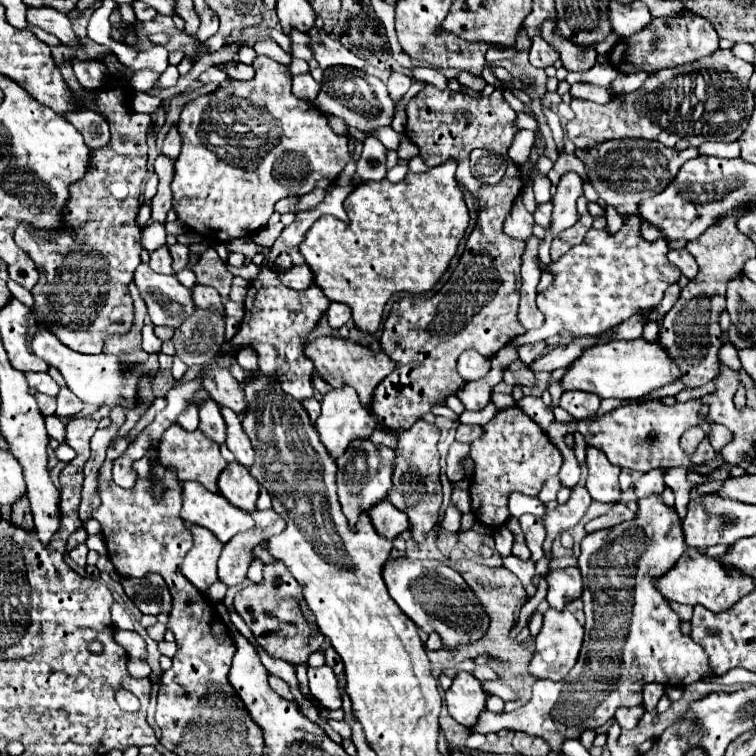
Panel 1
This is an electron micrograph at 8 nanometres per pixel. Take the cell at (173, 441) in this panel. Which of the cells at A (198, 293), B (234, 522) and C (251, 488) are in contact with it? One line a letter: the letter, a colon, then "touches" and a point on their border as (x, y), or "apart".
A: apart
B: touches (201, 484)
C: touches (218, 478)

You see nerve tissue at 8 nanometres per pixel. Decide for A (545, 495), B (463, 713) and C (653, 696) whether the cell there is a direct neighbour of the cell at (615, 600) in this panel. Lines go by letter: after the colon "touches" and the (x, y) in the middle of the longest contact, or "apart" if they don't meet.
A: apart
B: touches (477, 721)
C: touches (646, 684)

